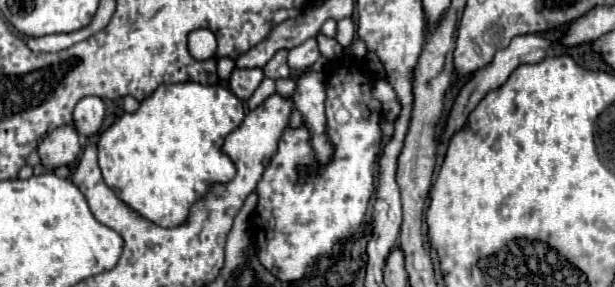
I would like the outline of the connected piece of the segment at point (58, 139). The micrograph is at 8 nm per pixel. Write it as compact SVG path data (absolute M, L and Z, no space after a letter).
M60 126L54 128L52 132L48 132L48 136L44 136L44 140L38 144L38 154L42 158L42 164L52 170L56 166L66 166L72 164L78 154L80 154L82 146L78 140L78 132L74 126Z

